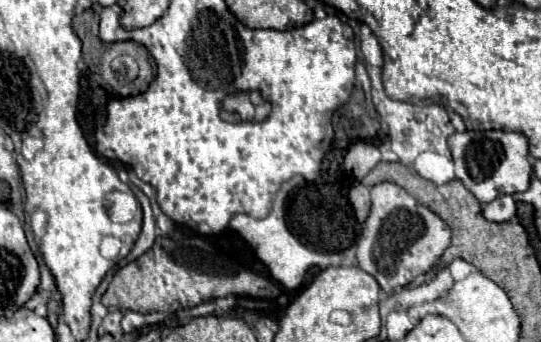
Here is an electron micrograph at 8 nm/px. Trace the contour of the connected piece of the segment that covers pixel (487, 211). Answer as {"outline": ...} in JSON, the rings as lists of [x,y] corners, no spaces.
{"outline":[[[509,194],[495,198],[493,202],[483,206],[483,216],[489,222],[497,222],[497,224],[509,222],[515,218],[515,200]]]}

